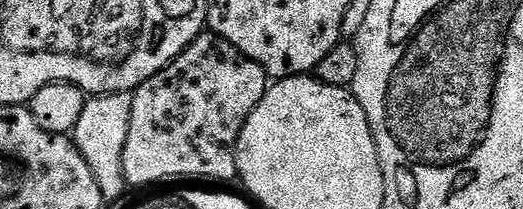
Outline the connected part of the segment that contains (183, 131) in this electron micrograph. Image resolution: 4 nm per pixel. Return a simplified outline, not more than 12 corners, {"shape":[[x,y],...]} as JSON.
{"shape":[[202,32],[132,91],[126,183],[237,178],[271,85]]}

